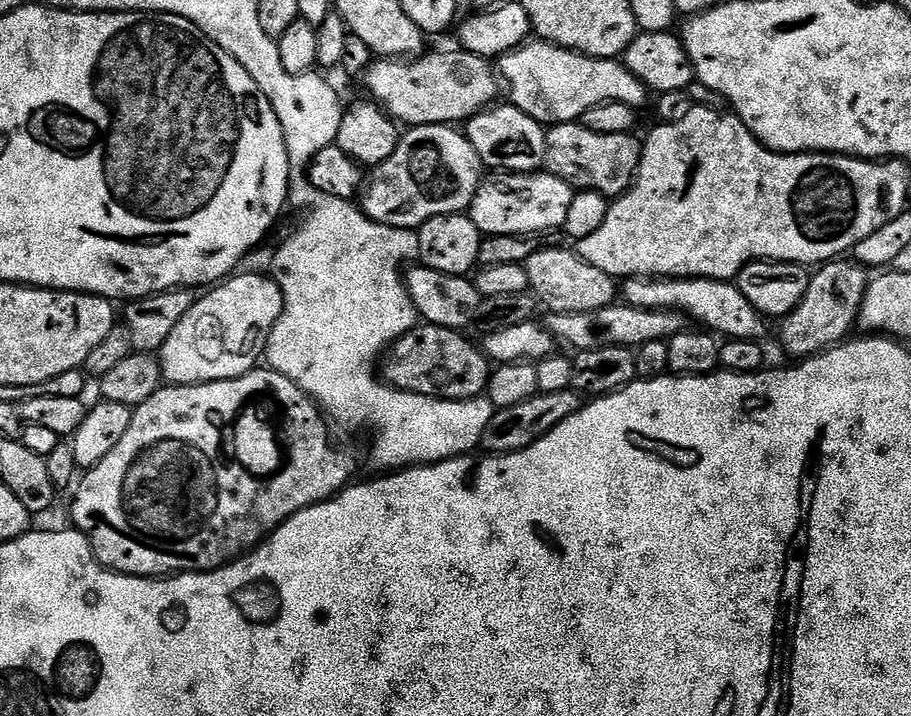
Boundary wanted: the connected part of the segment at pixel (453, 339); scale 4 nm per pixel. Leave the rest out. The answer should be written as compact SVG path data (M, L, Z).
M427 322L417 323L394 346L387 349L382 360L382 376L387 383L423 396L434 396L437 400L475 400L483 397L488 390L492 377L493 361L489 360L483 347L464 337L463 331L455 328L443 328Z

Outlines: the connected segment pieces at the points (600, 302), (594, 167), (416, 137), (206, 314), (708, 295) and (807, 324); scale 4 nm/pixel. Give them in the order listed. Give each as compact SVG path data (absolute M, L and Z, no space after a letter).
M571 247L544 248L525 262L528 287L541 305L548 307L549 313L580 314L586 310L602 310L618 300L617 277L590 266Z
M583 122L571 124L554 124L546 132L546 158L544 159L547 171L560 176L572 185L573 189L586 192L601 192L603 196L615 198L623 196L628 187L636 179L636 171L640 168L641 141L635 140L635 135L623 132L622 134L598 134L590 130Z
M427 124L417 128L409 127L400 137L400 144L386 158L386 162L375 165L373 174L362 192L362 207L371 220L395 228L419 229L430 218L449 216L455 212L467 213L474 194L479 190L486 176L486 169L478 150L468 141L463 131L451 124Z
M233 275L211 290L205 291L208 293L201 295L182 318L182 322L178 322L174 330L170 330L170 338L166 338L158 353L160 368L164 371L164 379L169 385L209 384L215 380L233 380L245 376L261 363L270 334L278 318L284 313L284 295L271 275L240 275Z
M628 278L622 284L623 303L639 308L667 308L697 320L697 325L733 340L763 341L769 321L742 294L735 283L706 278Z
M837 258L829 260L827 264L821 264L811 273L806 294L802 302L790 313L789 316L783 317L780 324L780 344L784 347L784 352L788 356L793 356L793 361L799 362L808 360L816 356L819 352L826 352L838 344L845 343L849 339L848 331L857 327L860 318L860 304L864 300L864 295L868 289L870 279L869 269L864 265L856 263L852 258Z

